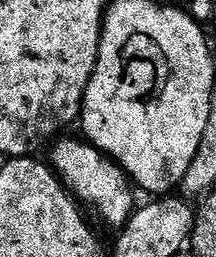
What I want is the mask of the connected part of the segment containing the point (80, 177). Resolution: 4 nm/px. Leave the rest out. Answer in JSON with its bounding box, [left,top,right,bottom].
[51,137,135,228]

